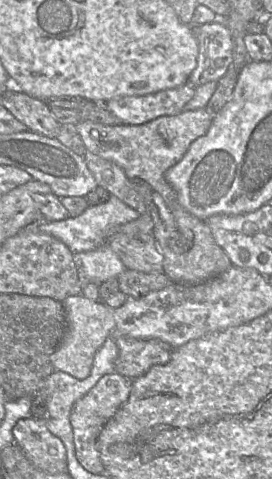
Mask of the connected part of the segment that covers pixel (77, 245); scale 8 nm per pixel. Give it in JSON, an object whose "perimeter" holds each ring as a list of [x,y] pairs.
{"perimeter":[[[111,194],[110,199],[103,204],[88,206],[79,216],[71,217],[62,221],[37,223],[40,232],[47,233],[62,241],[73,254],[95,250],[107,243],[109,236],[120,226],[134,221],[140,217],[140,213]]]}

